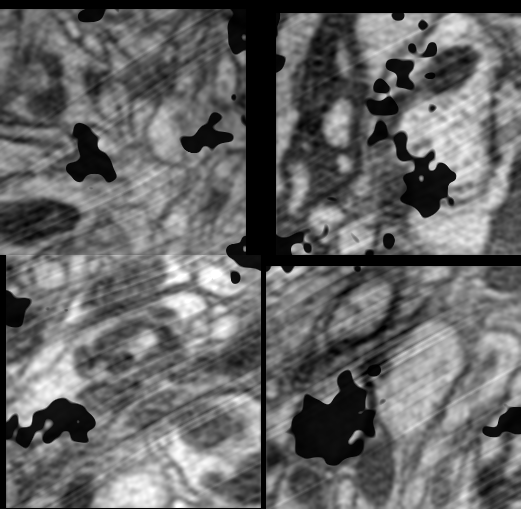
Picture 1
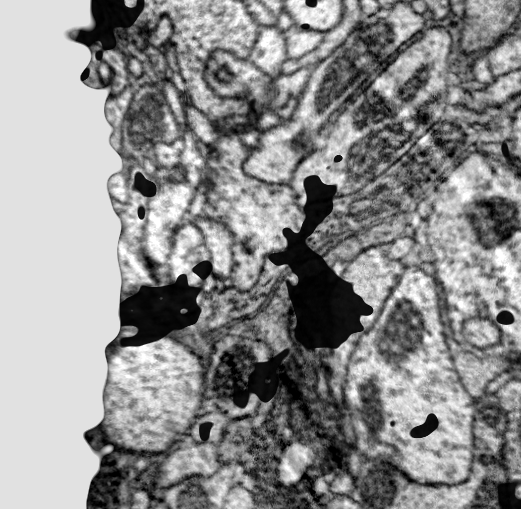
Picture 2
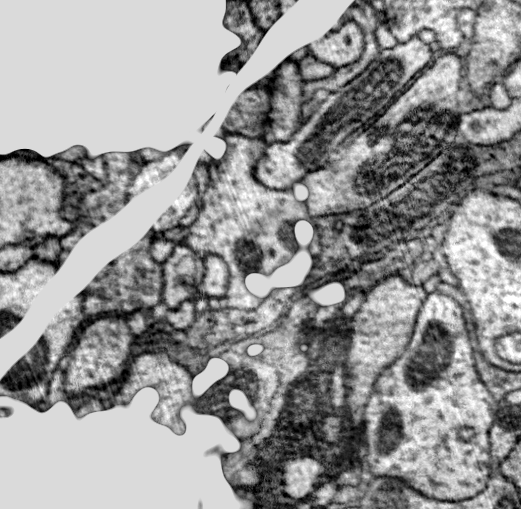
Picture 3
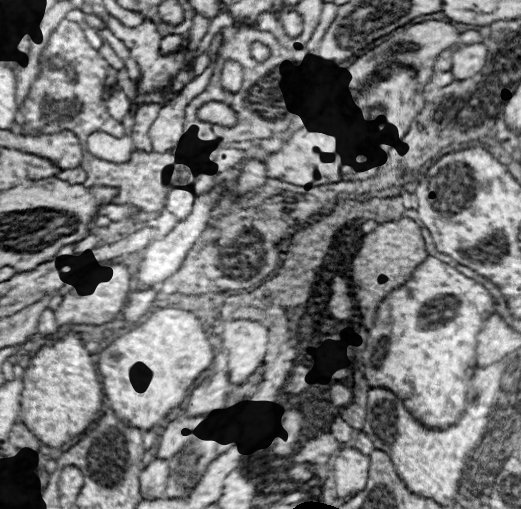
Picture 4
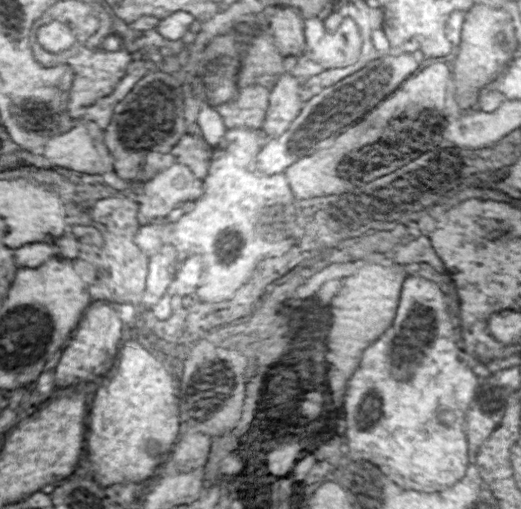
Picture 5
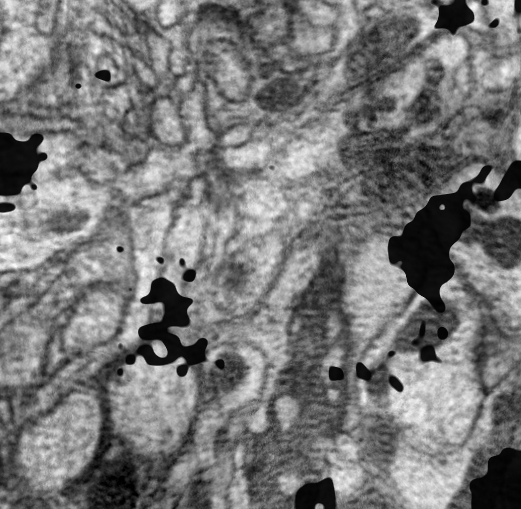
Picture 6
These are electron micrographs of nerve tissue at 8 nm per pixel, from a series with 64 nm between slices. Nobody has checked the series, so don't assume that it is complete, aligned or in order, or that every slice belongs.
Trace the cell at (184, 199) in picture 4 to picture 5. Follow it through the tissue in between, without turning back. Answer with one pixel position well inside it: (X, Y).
(163, 270)

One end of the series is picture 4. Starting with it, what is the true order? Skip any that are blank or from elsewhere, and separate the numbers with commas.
4, 1, 6, 2, 3, 5

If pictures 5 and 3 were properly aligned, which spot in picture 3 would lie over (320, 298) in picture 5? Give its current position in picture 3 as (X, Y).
(340, 322)

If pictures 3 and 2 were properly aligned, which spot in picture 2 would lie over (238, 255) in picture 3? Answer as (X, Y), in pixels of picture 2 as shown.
(240, 246)

